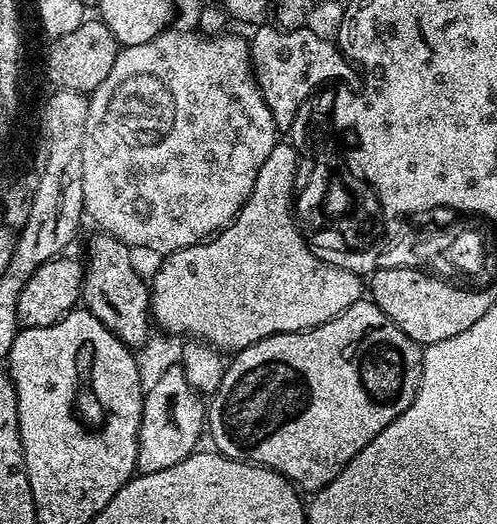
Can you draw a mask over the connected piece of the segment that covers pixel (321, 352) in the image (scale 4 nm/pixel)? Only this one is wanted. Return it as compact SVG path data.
M361 299L357 303L353 303L353 307L349 307L341 315L312 329L302 329L299 333L269 335L249 347L238 350L232 356L235 358L232 361L230 358L229 364L224 368L219 389L210 398L209 412L205 417L209 437L211 433L211 441L215 444L212 446L223 456L234 461L249 461L252 465L263 465L266 469L277 471L300 491L324 489L330 481L337 479L337 475L343 468L370 441L377 439L377 435L381 435L381 431L385 431L385 427L389 427L389 423L393 423L393 419L397 419L397 415L401 415L401 411L405 411L405 407L409 407L409 403L413 403L421 383L423 350L424 346L409 339L409 335L405 335L405 331L401 331L401 327L397 327L397 323L393 323L393 319L389 319L385 315L385 311L381 311L381 307L377 307L370 299Z

